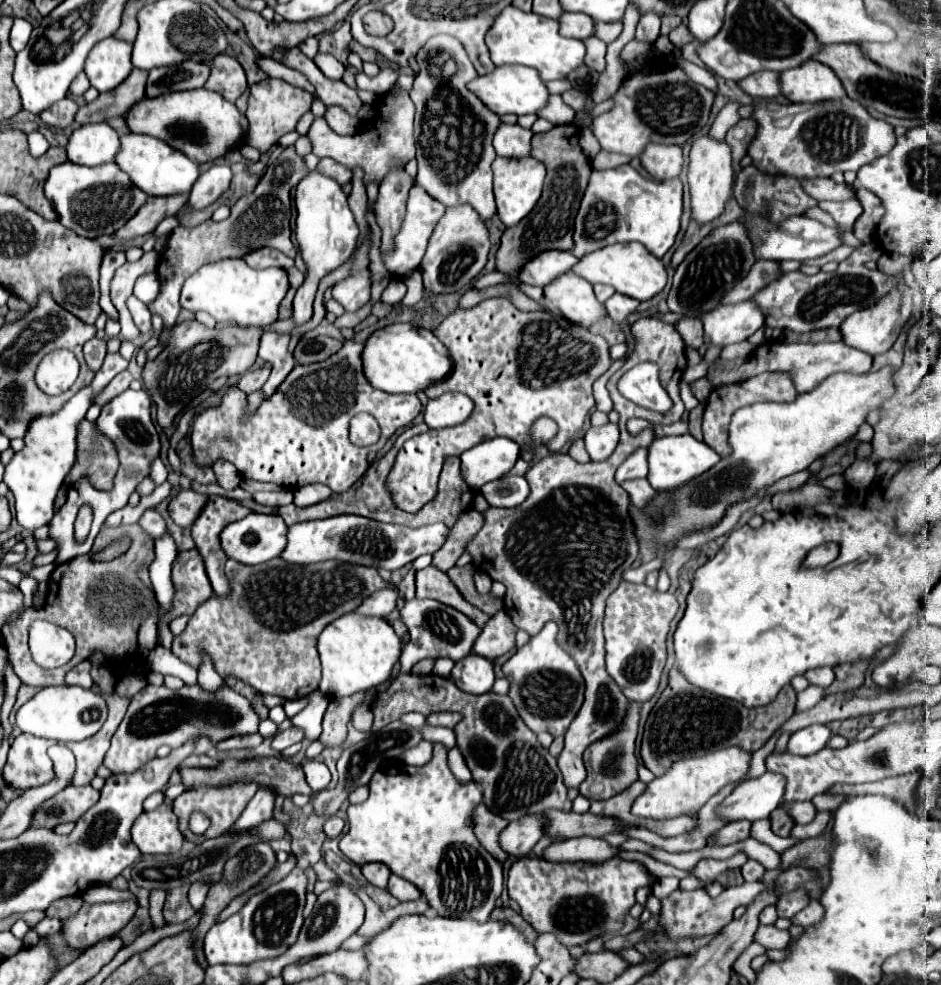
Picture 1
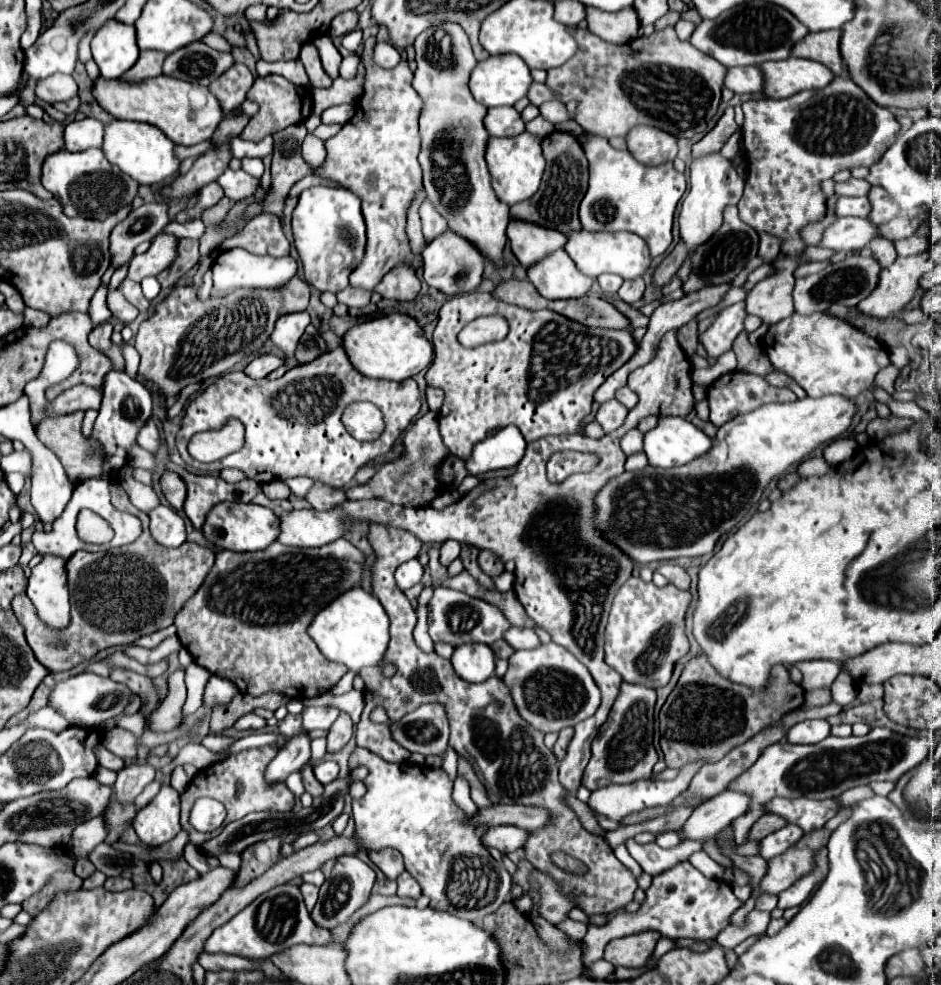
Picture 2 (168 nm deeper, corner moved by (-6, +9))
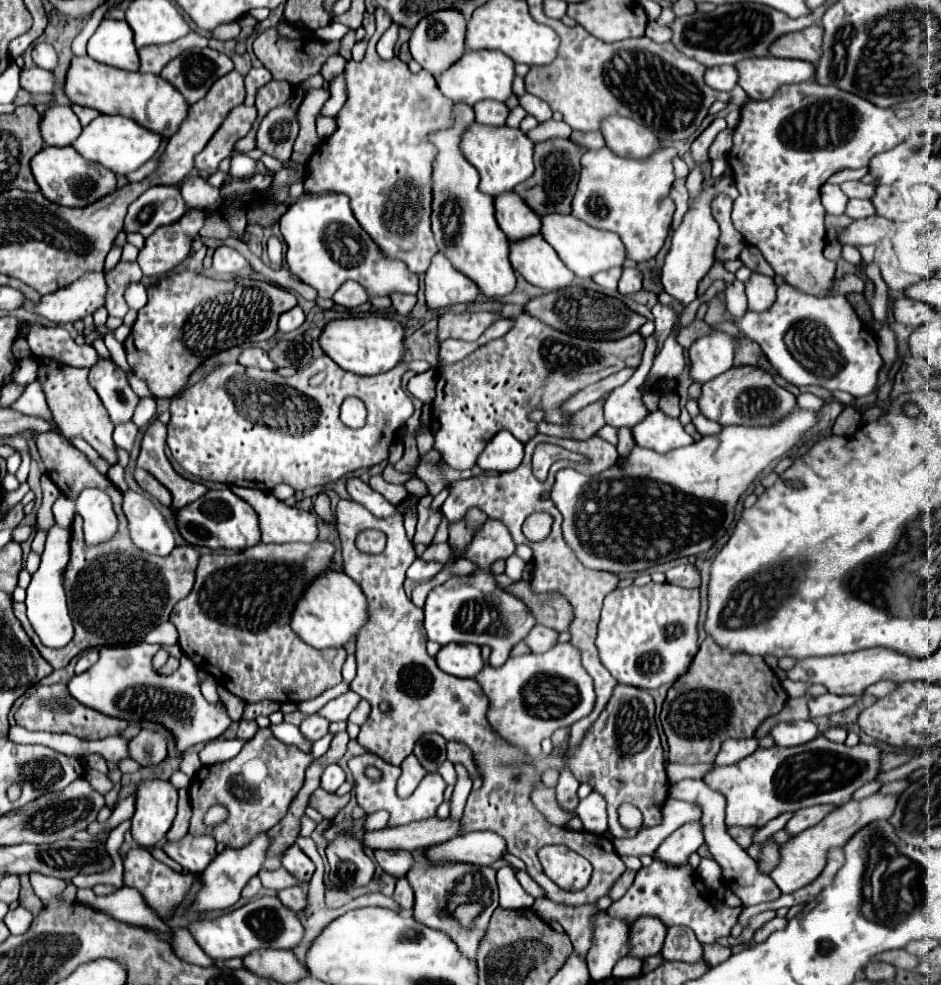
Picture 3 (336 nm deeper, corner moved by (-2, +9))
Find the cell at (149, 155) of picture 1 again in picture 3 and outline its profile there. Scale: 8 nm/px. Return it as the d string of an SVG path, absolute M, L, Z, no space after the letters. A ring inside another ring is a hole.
M100 115L94 121L90 121L82 135L74 141L72 147L76 147L78 153L82 153L88 161L96 161L118 175L128 175L142 167L148 159L152 159L160 147L162 137L150 129L144 129L136 121L130 121L128 117L112 117L112 115Z

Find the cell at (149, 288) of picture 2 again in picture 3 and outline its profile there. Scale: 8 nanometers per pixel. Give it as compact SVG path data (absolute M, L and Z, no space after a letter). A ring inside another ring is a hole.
M132 283L126 291L126 303L130 309L142 309L146 305L146 295L148 295L148 289L144 283Z

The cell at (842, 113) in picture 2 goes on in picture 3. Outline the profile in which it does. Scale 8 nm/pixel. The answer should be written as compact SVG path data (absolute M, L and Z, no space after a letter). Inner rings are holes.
M816 81L784 85L772 99L748 101L742 107L742 117L734 129L734 147L728 153L728 163L734 173L734 183L740 191L734 201L732 221L744 235L746 243L756 245L764 259L772 265L774 273L784 275L786 283L798 287L804 293L824 297L832 285L836 263L822 255L824 249L824 207L820 203L822 183L840 169L868 167L870 159L878 153L890 151L902 143L910 125L906 119L898 119L892 109L876 107L874 103L846 93L836 85L818 85Z

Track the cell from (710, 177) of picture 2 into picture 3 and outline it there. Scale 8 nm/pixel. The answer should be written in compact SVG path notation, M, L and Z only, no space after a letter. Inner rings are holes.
M722 175L722 177L716 177L716 179L710 177L708 181L704 181L700 193L692 199L686 215L682 217L680 225L672 233L672 247L670 247L668 255L666 255L660 281L662 281L664 291L668 291L672 297L682 301L684 305L690 305L696 299L698 283L702 281L702 277L714 265L714 249L716 249L716 243L718 243L720 227L712 217L712 201L720 193L724 193L724 195L728 195L732 199L738 197L738 189L736 189L732 177Z

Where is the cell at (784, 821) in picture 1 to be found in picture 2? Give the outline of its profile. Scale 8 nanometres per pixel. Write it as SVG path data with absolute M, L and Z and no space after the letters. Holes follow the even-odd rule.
M764 815L762 819L758 819L754 823L754 827L748 833L748 839L750 841L762 841L762 837L766 837L766 835L782 829L784 825L786 825L786 819L782 819L778 815Z

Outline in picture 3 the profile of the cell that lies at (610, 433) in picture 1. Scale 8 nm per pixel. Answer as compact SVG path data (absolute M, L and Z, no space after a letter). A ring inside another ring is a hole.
M650 335L646 339L646 349L644 349L644 359L636 373L618 389L614 389L606 401L604 401L604 419L612 427L634 427L638 425L646 415L646 407L642 403L642 393L640 385L644 383L646 373L652 369L656 355L656 337Z

